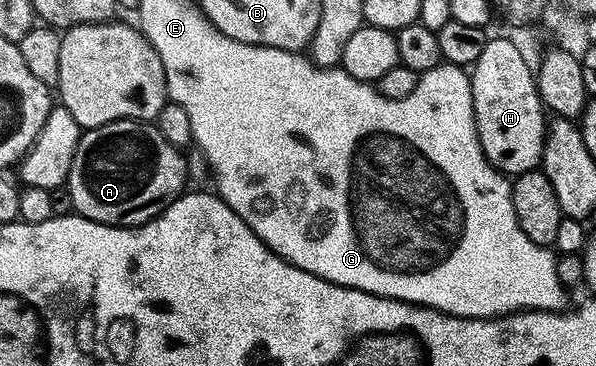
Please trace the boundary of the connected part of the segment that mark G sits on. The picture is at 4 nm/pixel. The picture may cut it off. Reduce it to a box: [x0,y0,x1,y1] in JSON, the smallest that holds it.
[164,26,568,321]

